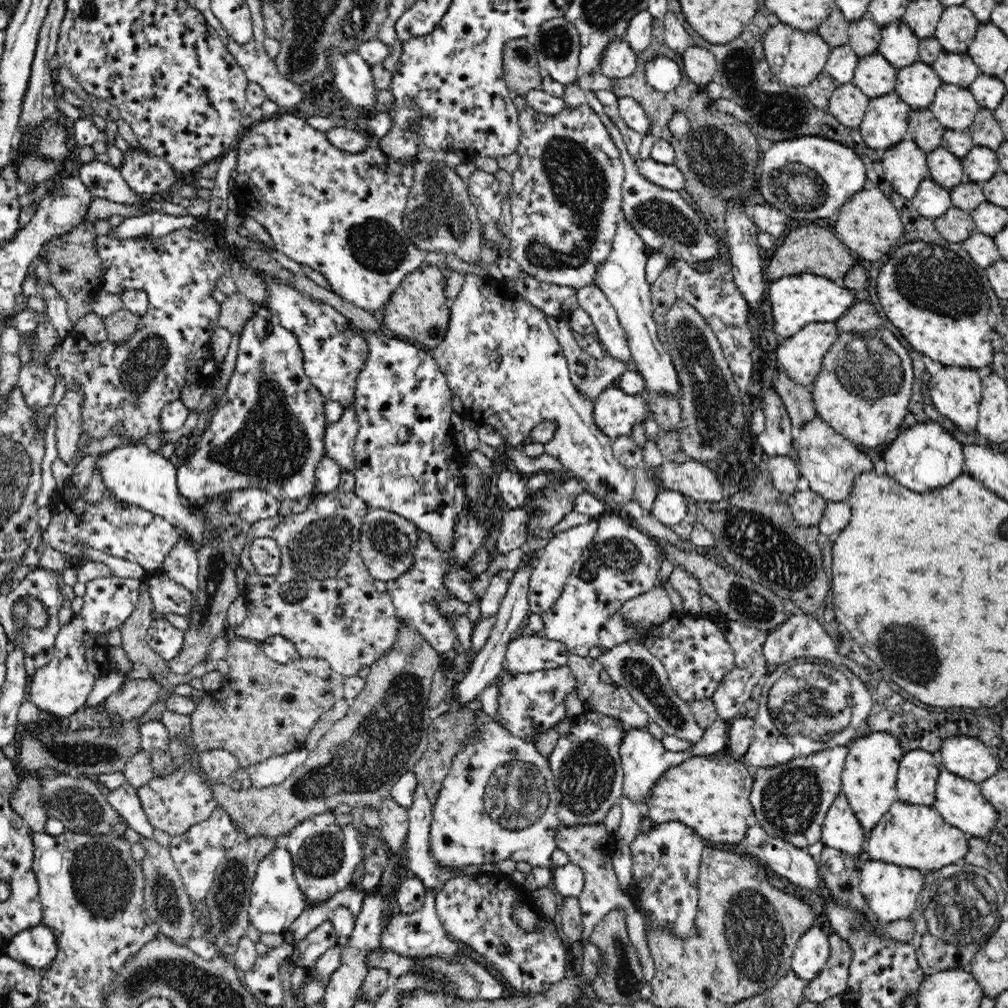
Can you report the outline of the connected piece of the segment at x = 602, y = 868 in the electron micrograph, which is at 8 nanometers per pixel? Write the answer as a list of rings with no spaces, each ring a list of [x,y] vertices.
[[[598,823],[595,825],[578,825],[571,827],[562,826],[555,837],[558,849],[566,852],[570,862],[576,864],[576,866],[579,866],[584,871],[584,888],[577,896],[582,913],[582,938],[590,938],[594,926],[596,926],[610,910],[622,909],[622,911],[624,911],[626,929],[628,929],[628,934],[639,955],[644,981],[650,983],[655,975],[655,962],[647,946],[646,935],[644,935],[644,917],[642,917],[642,912],[637,910],[637,906],[633,904],[632,900],[627,896],[627,893],[620,888],[620,883],[618,883],[611,859],[611,854],[613,853],[611,850],[613,841],[612,835],[604,823]]]

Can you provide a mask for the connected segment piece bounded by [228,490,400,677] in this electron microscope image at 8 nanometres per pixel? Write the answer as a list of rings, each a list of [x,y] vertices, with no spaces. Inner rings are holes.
[[[334,490],[331,493],[316,493],[308,508],[304,512],[291,513],[288,516],[273,516],[272,518],[266,518],[261,521],[256,521],[251,524],[249,528],[249,541],[255,538],[270,537],[276,540],[280,547],[281,566],[277,574],[273,576],[260,576],[255,573],[250,575],[250,588],[246,588],[246,594],[244,594],[247,615],[246,619],[240,626],[235,628],[229,628],[228,634],[233,637],[254,640],[255,642],[262,642],[267,640],[270,636],[281,635],[282,637],[290,640],[299,652],[302,658],[318,657],[328,661],[328,664],[338,674],[343,674],[345,677],[354,676],[358,672],[360,666],[370,666],[373,662],[376,662],[386,651],[389,651],[394,642],[398,640],[398,630],[400,630],[400,621],[397,617],[396,608],[393,606],[393,601],[387,592],[378,592],[374,587],[375,579],[369,574],[365,563],[361,559],[359,534],[363,518],[368,510],[368,505],[358,498],[358,495],[354,492],[340,492]]]

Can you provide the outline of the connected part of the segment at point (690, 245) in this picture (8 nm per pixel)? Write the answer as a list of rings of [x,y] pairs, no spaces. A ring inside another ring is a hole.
[[[593,92],[585,94],[587,104],[591,110],[600,118],[600,122],[609,131],[615,146],[619,149],[624,166],[624,182],[622,182],[622,218],[627,224],[642,237],[644,245],[649,253],[664,253],[668,265],[678,261],[686,261],[691,265],[694,262],[712,260],[718,256],[718,242],[707,231],[706,222],[691,205],[688,205],[678,191],[670,190],[642,177],[635,166],[635,159],[628,153],[622,134],[612,123],[604,111],[597,95]]]

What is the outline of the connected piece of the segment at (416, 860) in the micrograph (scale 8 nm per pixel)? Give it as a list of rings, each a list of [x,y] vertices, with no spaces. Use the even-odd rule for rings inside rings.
[[[420,784],[416,787],[415,793],[413,794],[413,803],[407,810],[407,815],[409,818],[409,831],[403,855],[404,871],[408,875],[420,879],[424,883],[424,887],[426,887],[426,892],[430,891],[432,896],[436,896],[450,879],[462,875],[463,868],[468,866],[442,866],[441,862],[437,862],[437,858],[431,852],[430,829],[433,819],[433,806],[428,800],[424,787]]]

